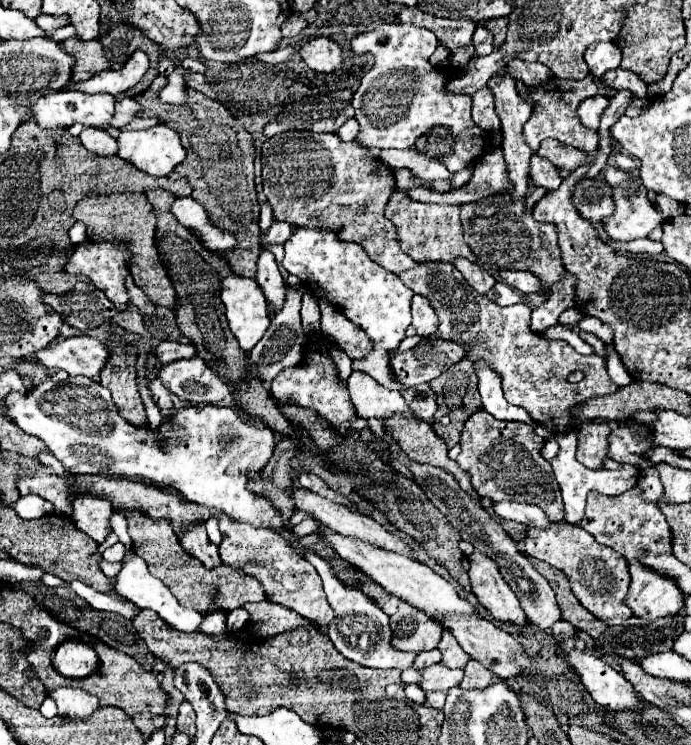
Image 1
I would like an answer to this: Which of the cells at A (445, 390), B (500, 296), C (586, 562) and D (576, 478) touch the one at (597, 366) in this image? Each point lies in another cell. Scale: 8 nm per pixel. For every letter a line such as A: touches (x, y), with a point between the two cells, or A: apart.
A: touches (469, 360)
B: touches (499, 304)
C: apart
D: touches (564, 431)

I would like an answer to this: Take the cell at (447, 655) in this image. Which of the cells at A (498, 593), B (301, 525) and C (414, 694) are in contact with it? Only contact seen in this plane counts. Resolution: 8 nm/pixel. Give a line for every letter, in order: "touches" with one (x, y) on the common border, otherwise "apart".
A: apart
B: apart
C: apart

